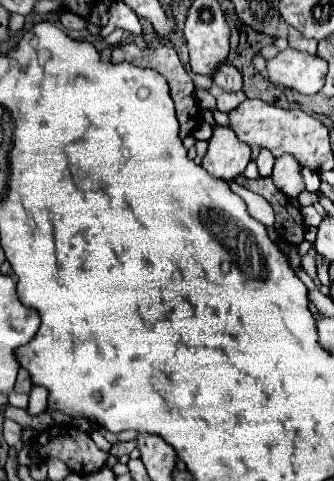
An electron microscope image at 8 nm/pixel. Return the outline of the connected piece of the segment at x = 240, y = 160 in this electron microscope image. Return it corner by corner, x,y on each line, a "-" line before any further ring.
216,127
213,129
212,139
208,141
208,153
204,155
202,159
202,167
212,175
212,177
218,177
222,181
232,181
236,175
242,175
248,161
250,161
250,147
242,141
236,139
234,131
228,129
228,127

